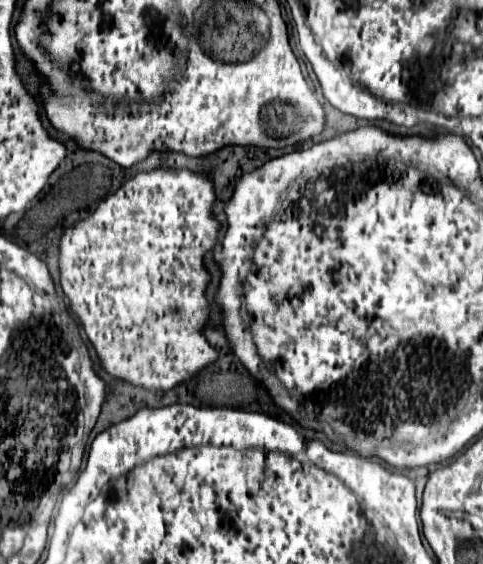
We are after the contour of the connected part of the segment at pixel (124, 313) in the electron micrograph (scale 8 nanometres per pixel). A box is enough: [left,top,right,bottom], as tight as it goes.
[59,168,221,392]

